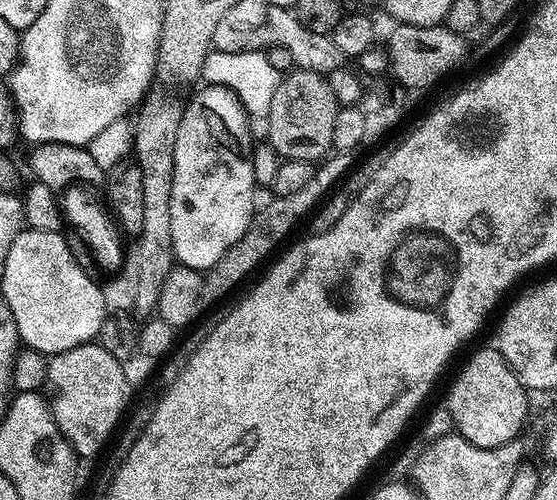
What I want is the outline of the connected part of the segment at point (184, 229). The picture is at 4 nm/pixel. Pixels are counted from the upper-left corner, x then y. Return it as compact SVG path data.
M203 84L187 100L180 131L176 131L170 192L172 247L177 264L199 271L211 269L254 220L256 186L252 167L245 156L238 154L245 154L251 144L247 117L236 95L219 85Z

